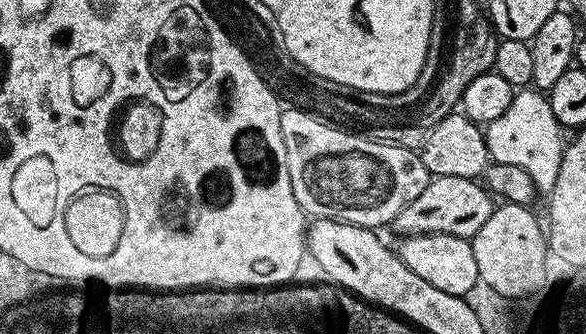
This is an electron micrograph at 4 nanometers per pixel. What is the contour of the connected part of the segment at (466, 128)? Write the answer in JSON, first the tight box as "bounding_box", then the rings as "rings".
{"bounding_box":[420,112,538,206],"rings":[[[451,112],[444,120],[431,127],[420,153],[422,163],[433,177],[444,175],[477,179],[484,173],[482,178],[486,188],[495,197],[500,198],[501,195],[503,201],[528,206],[532,204],[530,202],[534,196],[537,197],[538,191],[527,171],[512,164],[490,163],[485,133],[477,123],[461,112]]]}

